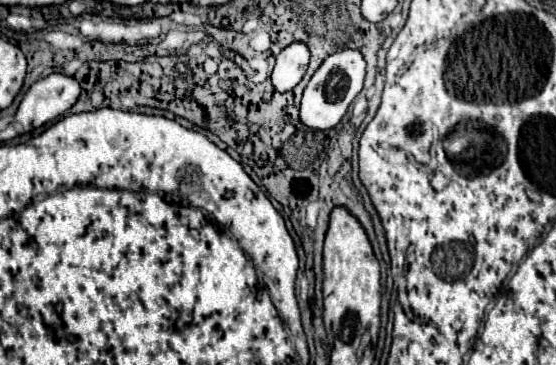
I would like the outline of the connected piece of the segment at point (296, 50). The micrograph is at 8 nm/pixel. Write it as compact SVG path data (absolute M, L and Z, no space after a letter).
M291 43L277 55L275 69L271 73L271 83L279 93L291 91L305 75L309 63L309 49L305 43Z

